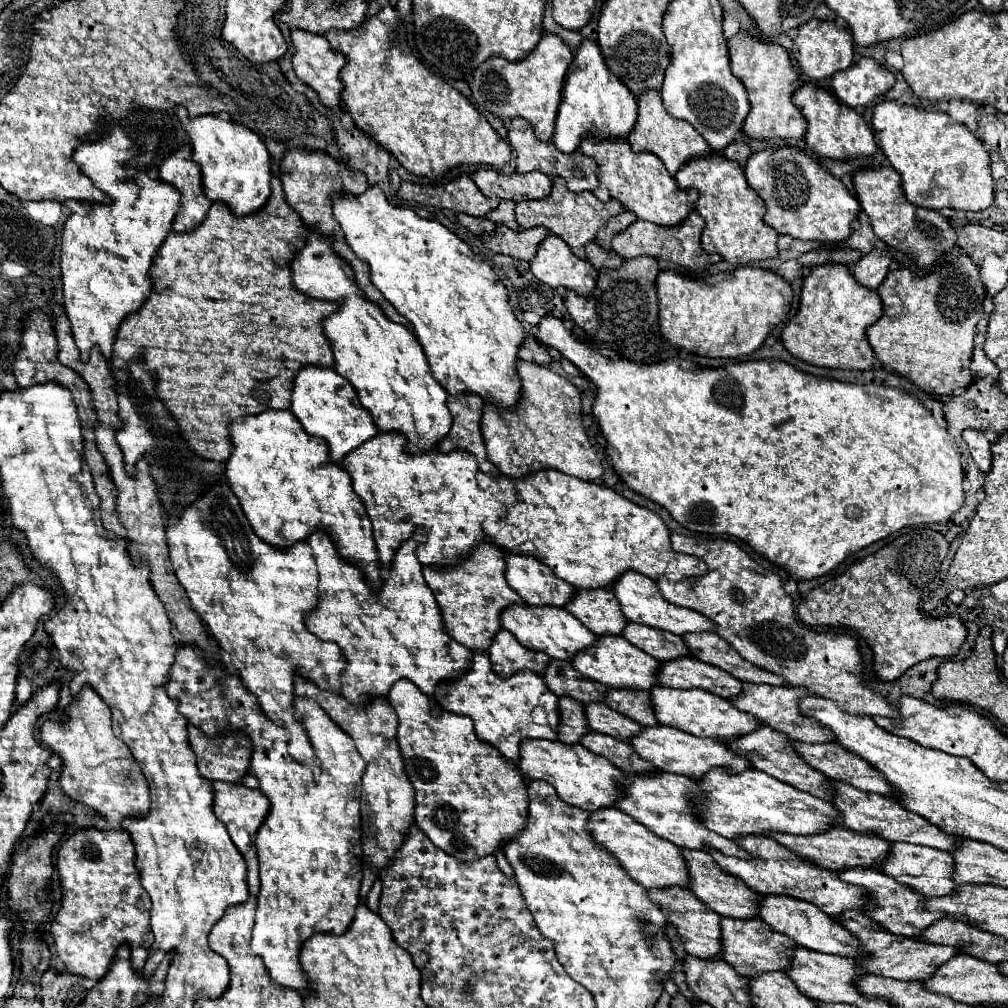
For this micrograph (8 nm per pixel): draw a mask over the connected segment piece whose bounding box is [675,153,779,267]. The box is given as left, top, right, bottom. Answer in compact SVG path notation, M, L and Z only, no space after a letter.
M713 153L711 157L695 159L693 163L687 163L683 171L677 173L675 179L683 191L691 187L699 191L699 199L695 207L697 207L697 213L705 219L701 247L707 253L717 253L735 267L751 265L753 261L773 259L779 255L777 251L779 235L763 223L765 203L747 185L745 173L737 163Z

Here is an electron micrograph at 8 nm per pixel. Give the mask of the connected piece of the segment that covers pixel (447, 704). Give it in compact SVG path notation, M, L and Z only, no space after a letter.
M473 651L473 659L467 671L451 681L443 681L435 689L435 699L447 711L469 715L475 723L477 737L485 739L501 751L509 761L519 759L519 743L527 737L533 739L557 739L557 695L553 695L539 675L533 671L519 671L511 677L499 677L489 663L485 651Z

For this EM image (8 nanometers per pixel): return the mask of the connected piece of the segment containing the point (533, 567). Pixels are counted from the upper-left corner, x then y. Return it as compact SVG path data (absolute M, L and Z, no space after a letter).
M505 553L505 561L505 579L525 603L563 607L571 599L575 589L553 575L553 571L549 571L545 563L539 563L539 559L531 555Z

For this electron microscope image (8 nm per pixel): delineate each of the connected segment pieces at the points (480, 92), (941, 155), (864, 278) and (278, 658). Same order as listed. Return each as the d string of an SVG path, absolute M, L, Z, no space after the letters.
M543 33L537 47L523 61L513 63L501 57L491 57L481 63L473 73L473 99L479 107L487 107L489 113L501 121L511 121L517 117L529 121L541 141L551 141L555 131L555 115L561 103L561 91L571 61L571 49L557 35Z
M883 101L873 109L873 131L891 167L901 175L901 187L907 201L925 209L961 209L961 211L983 211L993 203L993 179L991 159L983 149L983 143L961 123L941 111L923 111L909 105L897 105L895 101Z
M873 249L869 255L861 257L855 265L851 265L851 273L859 285L867 289L877 289L885 279L885 275L889 273L889 265L891 265L891 253Z
M221 479L221 483L213 483L213 487L207 487L203 495L197 497L197 503L193 503L193 507L185 507L177 519L167 519L165 535L175 575L185 587L193 609L217 639L219 647L231 655L231 663L249 691L259 699L263 713L287 727L291 739L291 757L309 765L313 773L319 775L319 763L313 747L309 745L309 737L301 723L297 725L293 717L293 675L299 671L303 677L315 681L321 689L339 693L339 675L345 667L345 661L341 649L335 643L325 643L311 635L303 621L303 615L311 611L313 605L317 605L317 567L309 543L297 541L295 545L281 549L259 539L251 529L237 495L231 491L225 479Z

